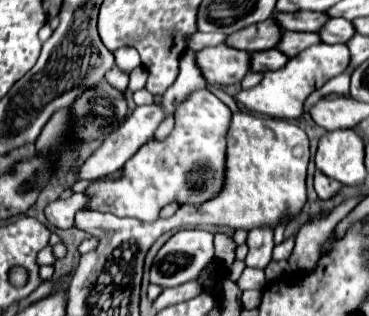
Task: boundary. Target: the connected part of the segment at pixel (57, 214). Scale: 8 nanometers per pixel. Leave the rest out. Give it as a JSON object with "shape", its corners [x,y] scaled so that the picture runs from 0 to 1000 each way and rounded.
{"shape":[[[195,614],[179,633],[146,633],[119,658],[119,684],[136,709],[146,709],[152,722],[195,722],[201,715],[201,671],[222,665],[228,639],[238,639],[238,627],[228,627],[228,614]]]}

